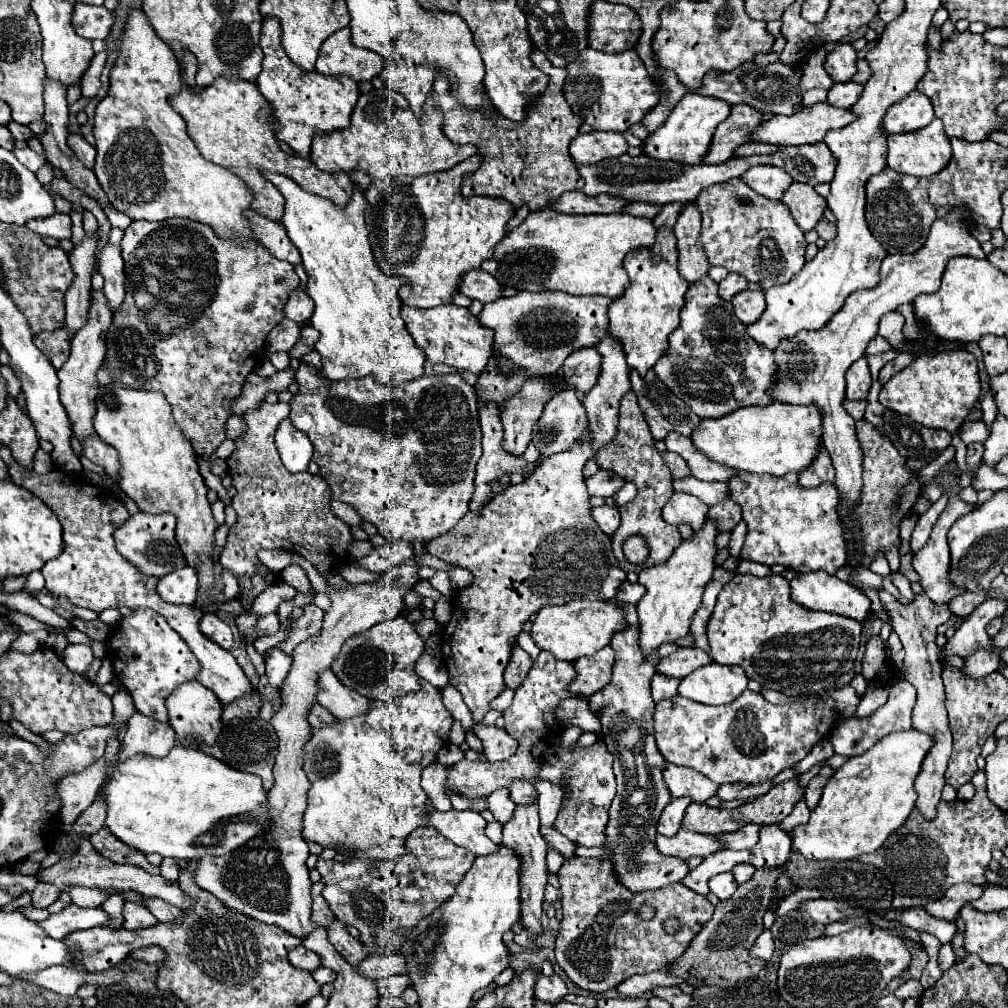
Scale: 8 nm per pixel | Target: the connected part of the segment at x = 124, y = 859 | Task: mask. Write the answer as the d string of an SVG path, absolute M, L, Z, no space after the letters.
M102 827L100 831L96 831L94 835L90 835L90 841L92 841L94 849L96 849L100 855L108 857L108 859L114 861L114 863L134 863L134 865L138 865L138 867L142 867L144 871L150 871L150 873L154 873L154 875L160 871L156 865L148 863L146 855L142 855L140 851L134 851L134 849L128 847L128 845L122 845L122 843L120 843L118 839L114 839L114 835L112 835L110 831L106 831L104 827Z

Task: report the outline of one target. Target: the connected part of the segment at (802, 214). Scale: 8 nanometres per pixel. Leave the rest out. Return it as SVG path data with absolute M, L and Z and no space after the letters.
M792 183L780 199L802 231L812 231L826 209L826 199L806 183Z

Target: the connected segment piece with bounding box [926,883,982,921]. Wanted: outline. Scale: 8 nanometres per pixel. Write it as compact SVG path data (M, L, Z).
M958 883L954 887L950 887L950 891L946 891L946 895L942 899L928 903L926 911L938 919L956 921L960 907L968 901L978 899L980 895L982 895L982 887L976 887L970 883Z

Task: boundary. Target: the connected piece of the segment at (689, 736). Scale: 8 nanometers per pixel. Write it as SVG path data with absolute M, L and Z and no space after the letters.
M746 689L736 701L728 705L720 705L720 707L700 705L682 695L674 695L670 699L656 703L654 731L656 731L658 749L668 763L692 767L718 785L722 783L756 785L756 783L770 781L782 769L788 769L800 759L804 759L814 747L814 743L818 743L822 737L826 737L832 731L834 711L836 711L836 703L828 695L818 697L814 701L804 701L804 703L772 705L760 693Z

